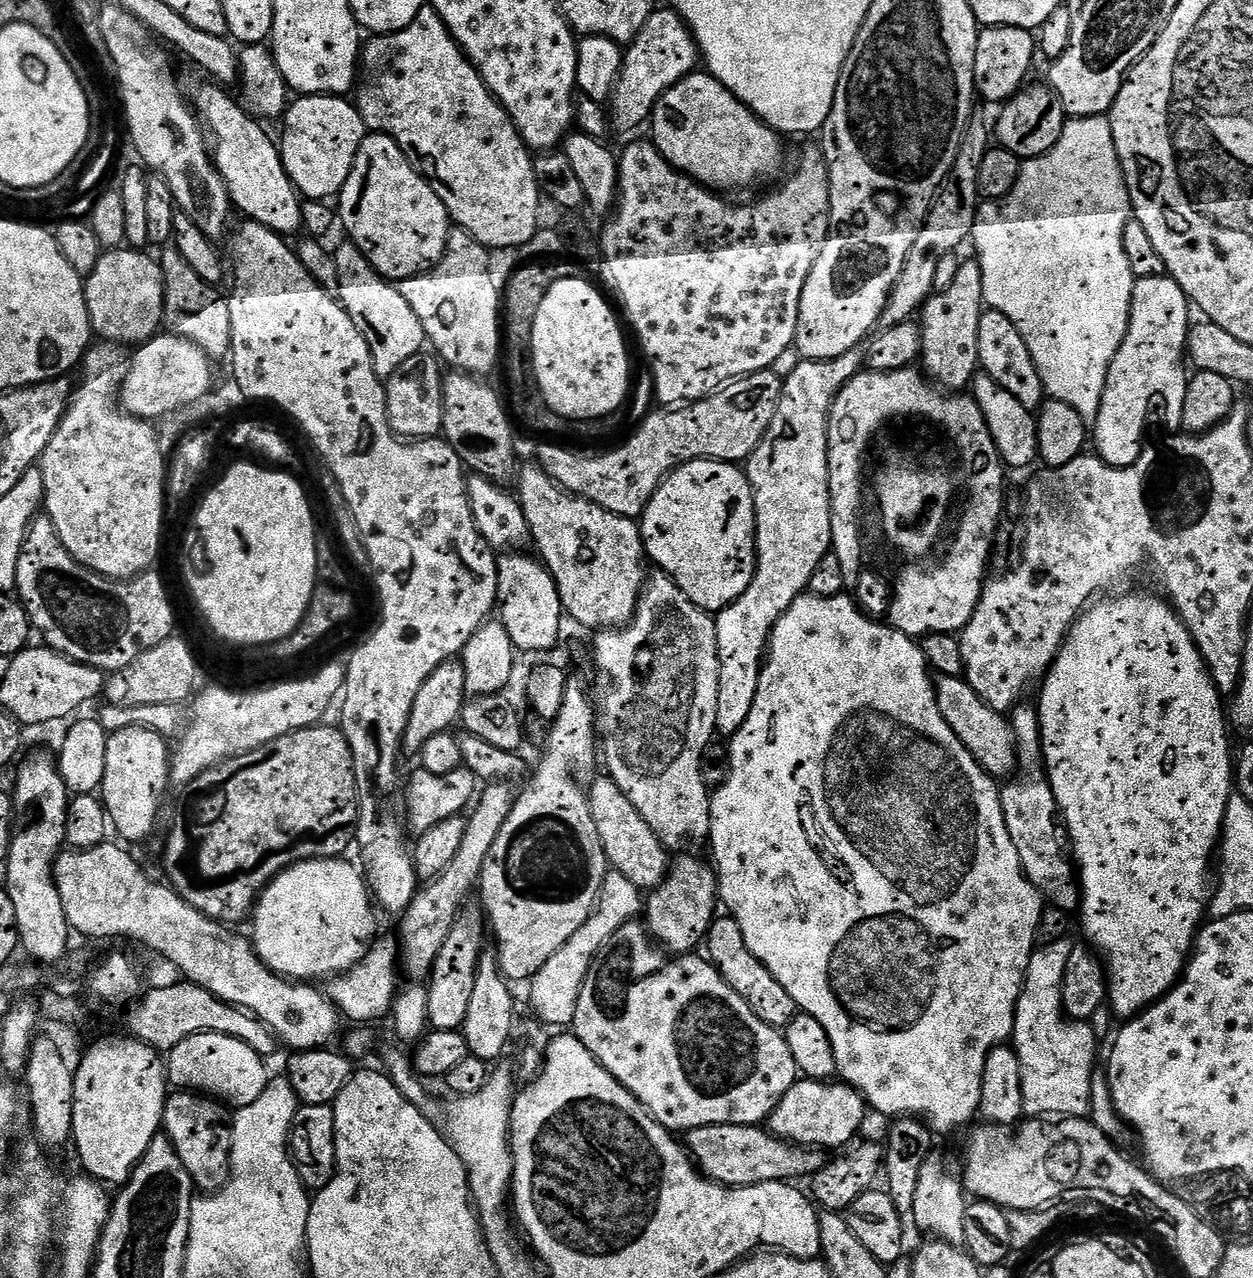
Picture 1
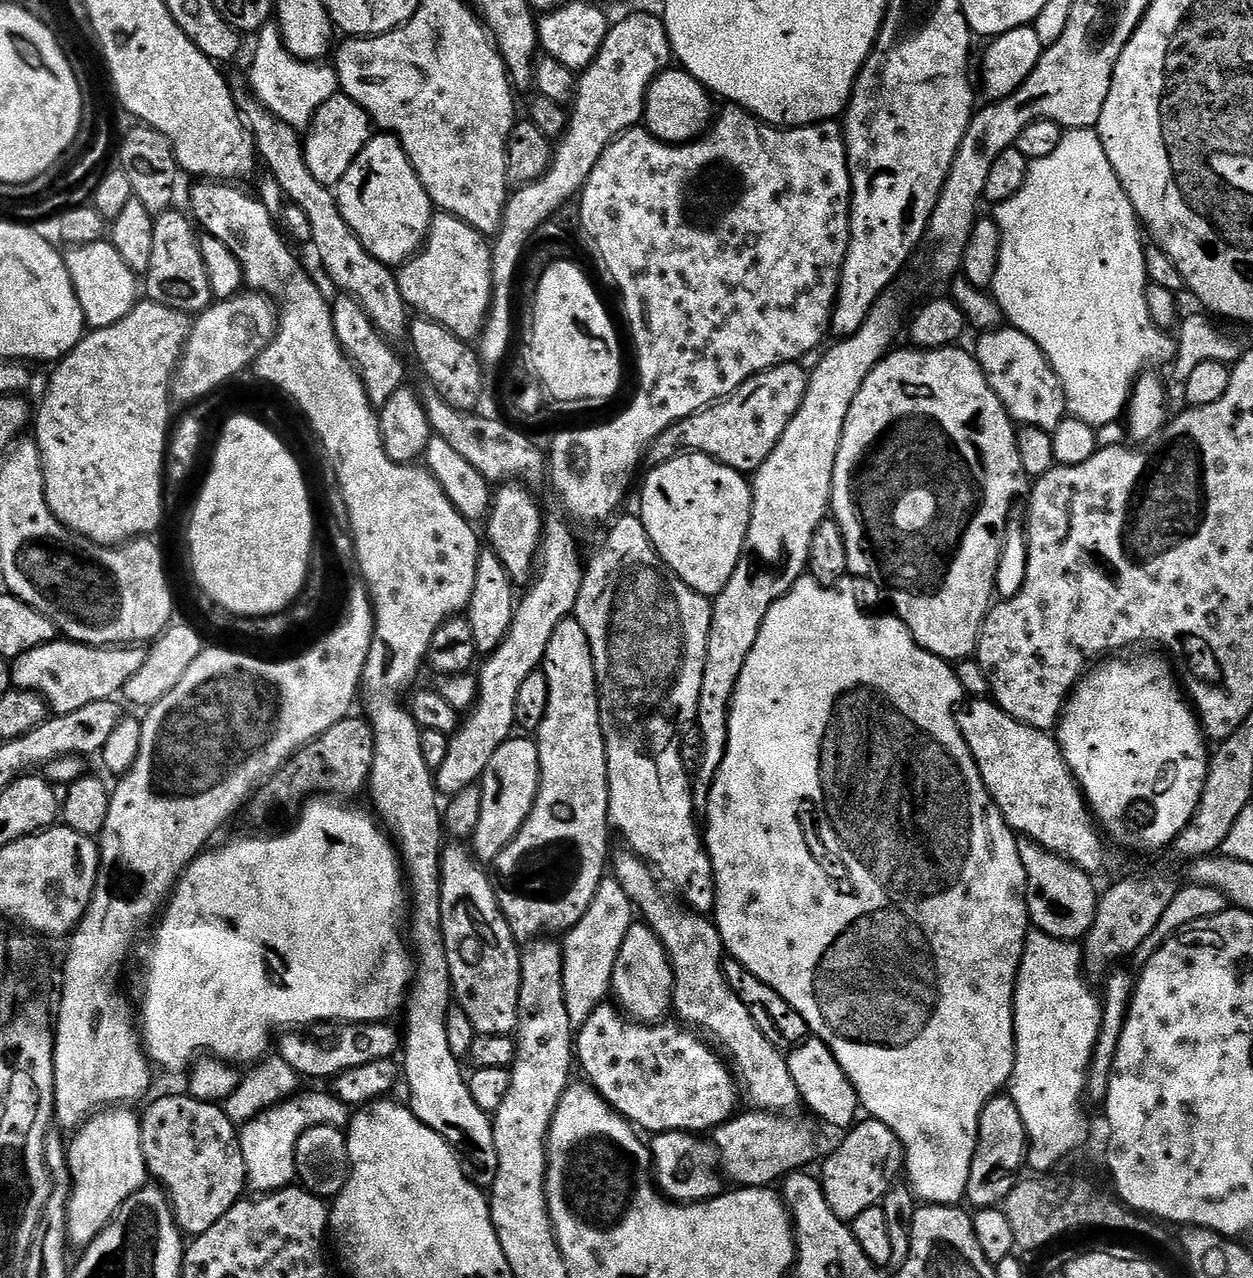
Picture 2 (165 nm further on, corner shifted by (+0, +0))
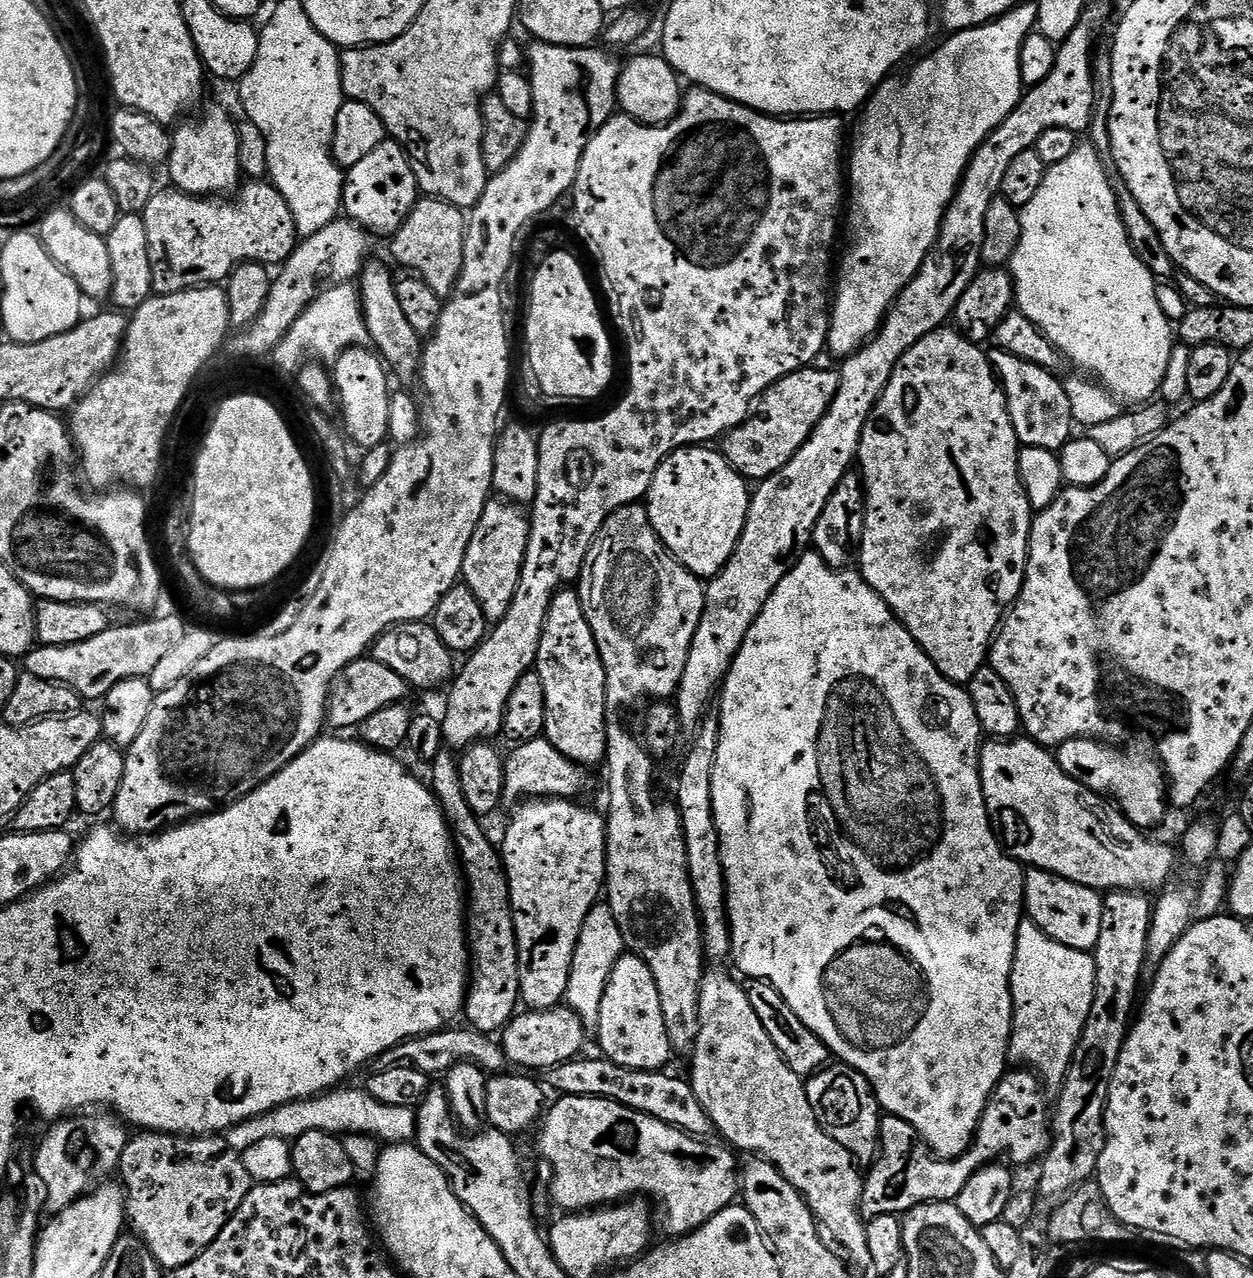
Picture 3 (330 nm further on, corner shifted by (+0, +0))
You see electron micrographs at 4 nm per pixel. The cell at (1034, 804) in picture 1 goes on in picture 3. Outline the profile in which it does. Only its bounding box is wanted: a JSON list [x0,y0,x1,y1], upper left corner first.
[1024,868,1104,953]

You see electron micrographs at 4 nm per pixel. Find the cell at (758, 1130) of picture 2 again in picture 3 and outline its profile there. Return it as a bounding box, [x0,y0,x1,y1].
[540,1096,742,1238]

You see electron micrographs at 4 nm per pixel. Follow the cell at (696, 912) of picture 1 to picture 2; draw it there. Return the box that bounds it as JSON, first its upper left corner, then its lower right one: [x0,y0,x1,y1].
[610,922,673,1024]

